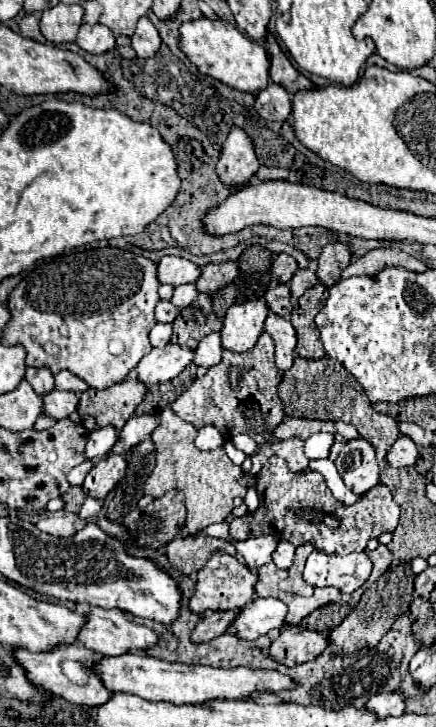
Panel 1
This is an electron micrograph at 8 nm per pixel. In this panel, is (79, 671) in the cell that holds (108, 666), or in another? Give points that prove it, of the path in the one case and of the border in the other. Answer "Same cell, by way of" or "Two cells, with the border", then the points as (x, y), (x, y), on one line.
Two cells, with the border (102, 656), (100, 661), (91, 665), (91, 671), (101, 679), (103, 685), (111, 692)

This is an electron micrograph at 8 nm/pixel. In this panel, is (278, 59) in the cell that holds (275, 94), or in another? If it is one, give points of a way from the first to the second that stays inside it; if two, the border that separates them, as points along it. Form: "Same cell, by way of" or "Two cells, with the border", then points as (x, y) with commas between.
Two cells, with the border (270, 82), (277, 83), (277, 85), (281, 85), (281, 87), (284, 87), (285, 89), (287, 89), (287, 91), (290, 91), (292, 94), (294, 94)

